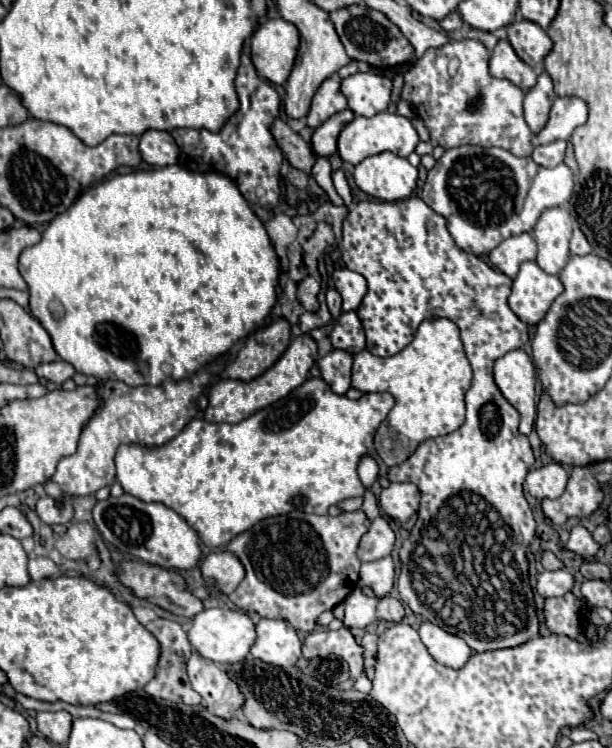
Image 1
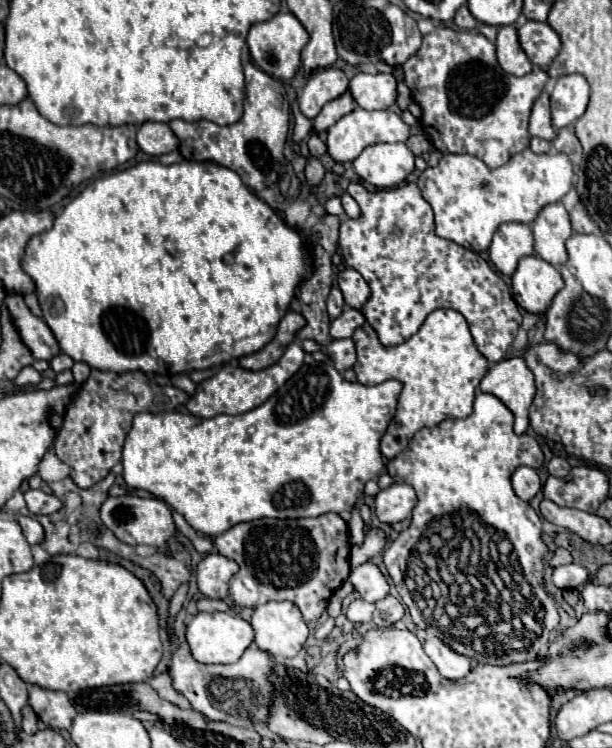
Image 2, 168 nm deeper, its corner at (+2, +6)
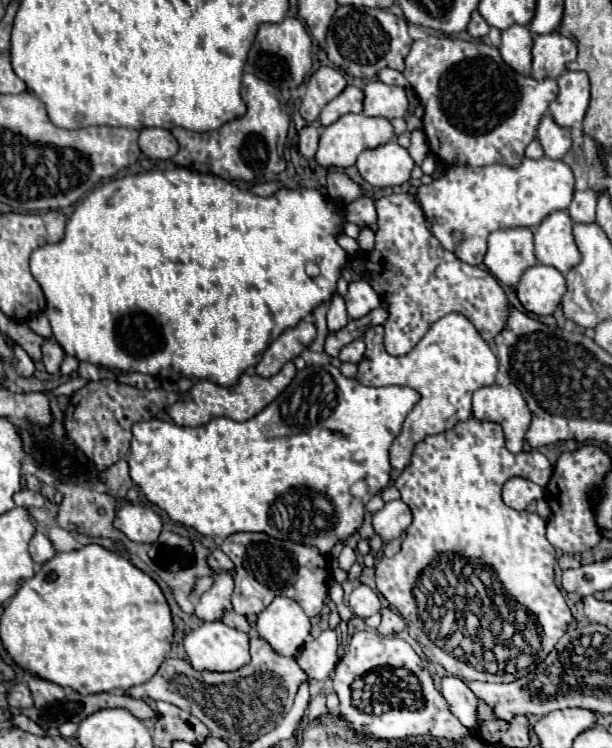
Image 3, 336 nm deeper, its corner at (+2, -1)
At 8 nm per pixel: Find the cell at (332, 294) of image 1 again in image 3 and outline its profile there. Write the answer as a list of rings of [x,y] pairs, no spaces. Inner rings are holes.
[[[334,294],[332,296],[332,302],[330,302],[330,310],[328,310],[328,330],[330,332],[336,332],[340,328],[344,328],[348,324],[348,314],[346,314],[346,304],[344,304],[344,298]]]

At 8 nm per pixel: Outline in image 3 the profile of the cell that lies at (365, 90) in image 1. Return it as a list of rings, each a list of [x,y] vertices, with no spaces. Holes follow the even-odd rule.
[[[372,80],[364,88],[364,114],[382,116],[386,120],[402,118],[408,110],[408,98],[404,88],[388,86],[380,80]]]

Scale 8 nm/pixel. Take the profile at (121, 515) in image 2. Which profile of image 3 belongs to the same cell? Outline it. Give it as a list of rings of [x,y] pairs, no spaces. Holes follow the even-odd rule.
[[[122,504],[116,512],[114,526],[134,542],[156,542],[162,532],[162,518],[146,506]]]

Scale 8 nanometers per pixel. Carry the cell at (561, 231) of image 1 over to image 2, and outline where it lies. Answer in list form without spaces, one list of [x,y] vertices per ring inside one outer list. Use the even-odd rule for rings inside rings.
[[[562,203],[546,205],[538,217],[532,221],[534,231],[534,251],[550,265],[562,265],[566,255],[566,239],[572,235],[568,211]]]

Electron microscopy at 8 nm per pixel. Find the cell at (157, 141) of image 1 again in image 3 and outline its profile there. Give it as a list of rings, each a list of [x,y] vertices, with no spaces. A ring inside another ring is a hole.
[[[144,128],[138,138],[140,150],[148,158],[170,160],[178,152],[178,142],[166,128]]]

